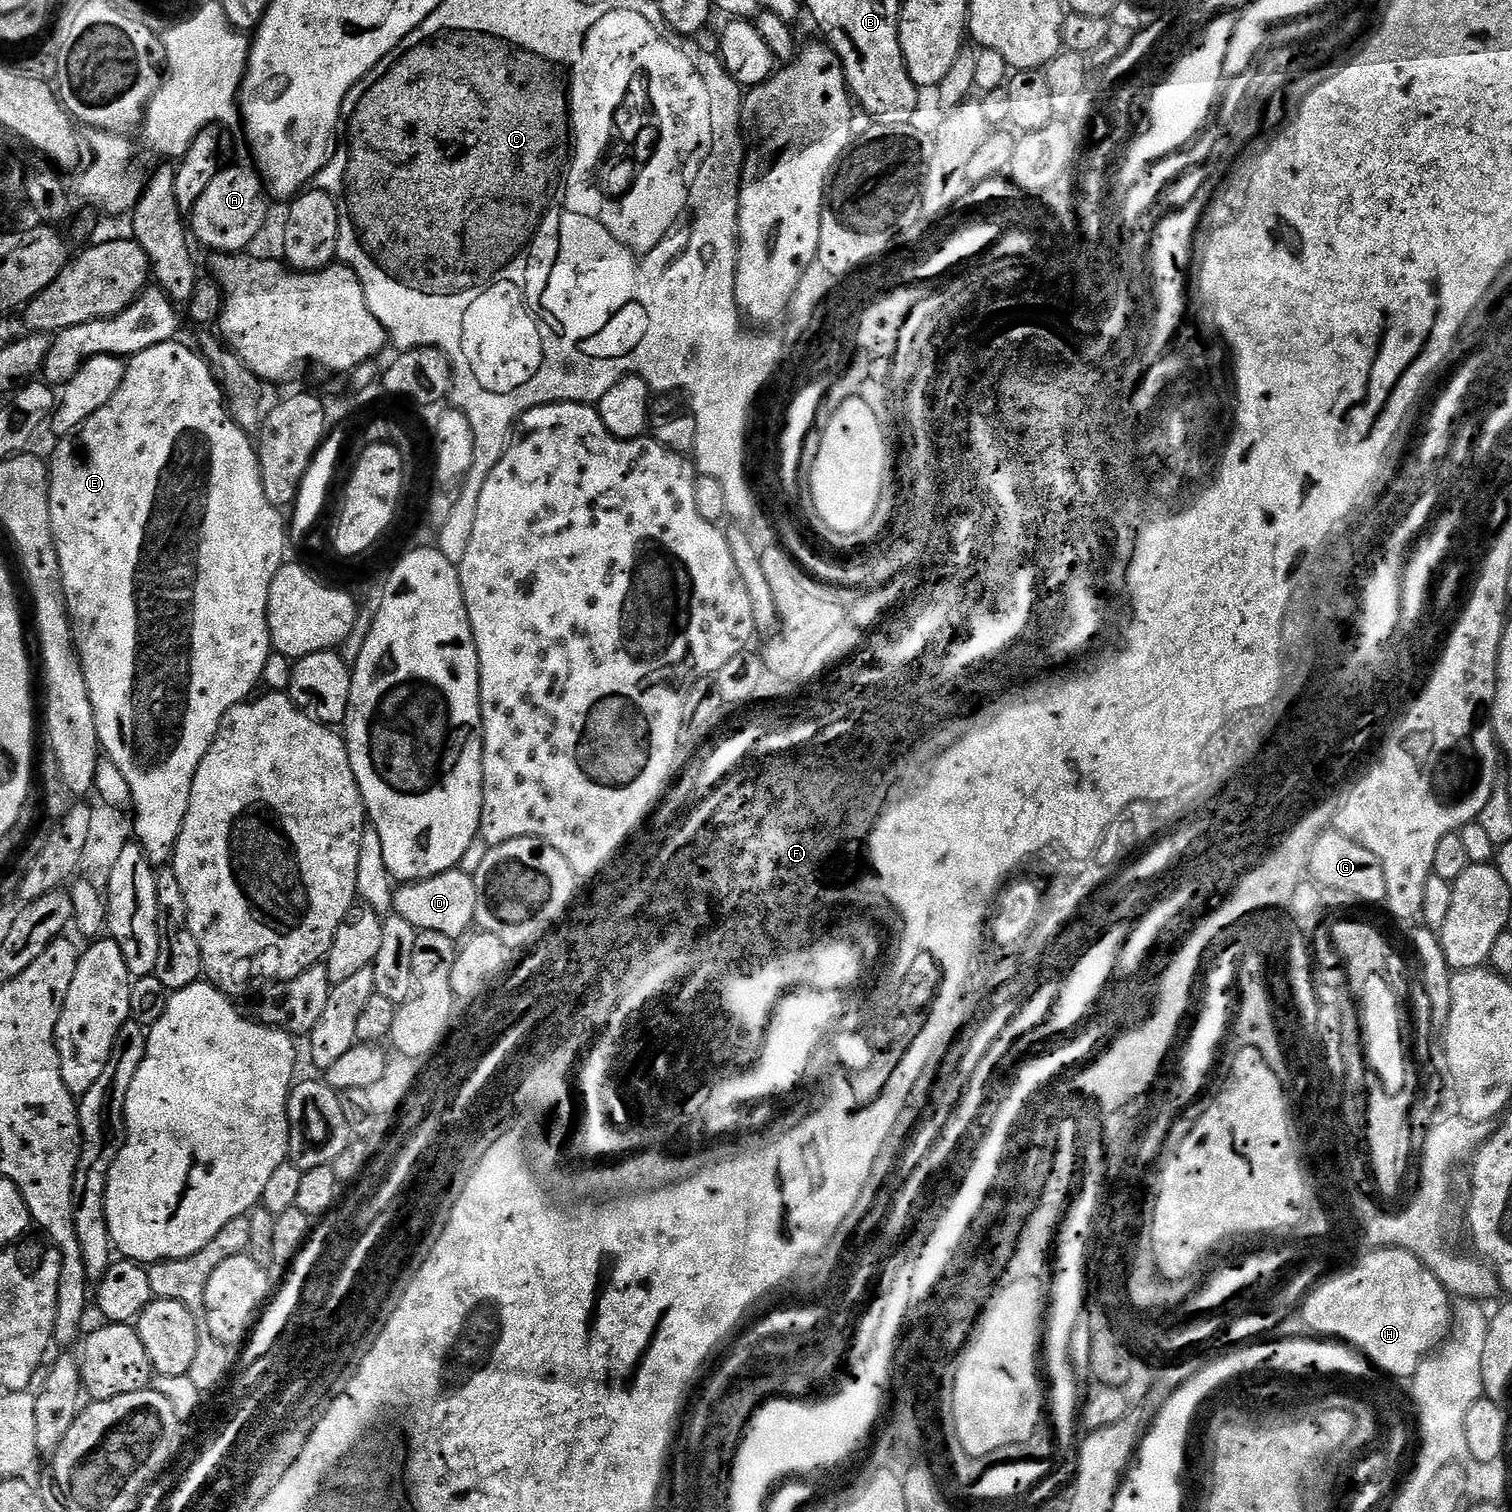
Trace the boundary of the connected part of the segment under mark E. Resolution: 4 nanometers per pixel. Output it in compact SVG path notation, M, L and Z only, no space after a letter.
M171 340L162 346L150 346L150 350L142 350L142 354L131 357L124 369L122 386L118 386L118 394L114 394L114 398L110 398L110 402L106 402L106 406L102 406L102 410L84 424L87 427L84 440L88 460L82 462L76 459L69 447L60 448L59 452L51 453L48 474L50 526L60 559L64 603L68 606L72 642L76 645L86 678L100 746L107 759L122 770L122 778L126 778L126 786L132 795L130 808L134 813L134 840L154 866L164 866L171 861L180 827L190 806L194 774L202 758L206 758L222 718L234 705L245 703L255 693L252 691L256 684L258 688L261 683L262 666L266 666L266 658L274 651L268 629L270 586L278 570L286 563L286 520L280 517L283 516L281 509L266 502L257 445L245 429L233 422L224 390L214 375L212 365L197 349L195 352L180 343Z

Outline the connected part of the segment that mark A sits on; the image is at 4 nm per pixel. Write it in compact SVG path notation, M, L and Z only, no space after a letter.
M221 167L210 186L203 191L198 202L193 206L190 213L190 232L200 244L205 244L216 254L240 254L256 240L256 235L264 228L264 219L268 216L268 204L264 201L266 197L266 185L259 175L251 167L248 168L226 168Z

